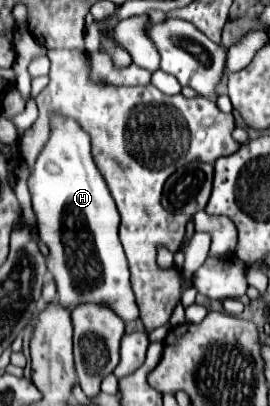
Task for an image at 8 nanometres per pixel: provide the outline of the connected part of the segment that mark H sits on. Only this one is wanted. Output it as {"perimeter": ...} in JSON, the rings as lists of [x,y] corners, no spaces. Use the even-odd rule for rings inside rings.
{"perimeter":[[[53,118],[51,138],[39,154],[29,190],[39,238],[49,246],[49,272],[57,284],[57,300],[75,308],[85,302],[109,306],[123,322],[139,318],[129,280],[129,264],[119,242],[119,212],[89,150],[89,136],[71,118]]]}

